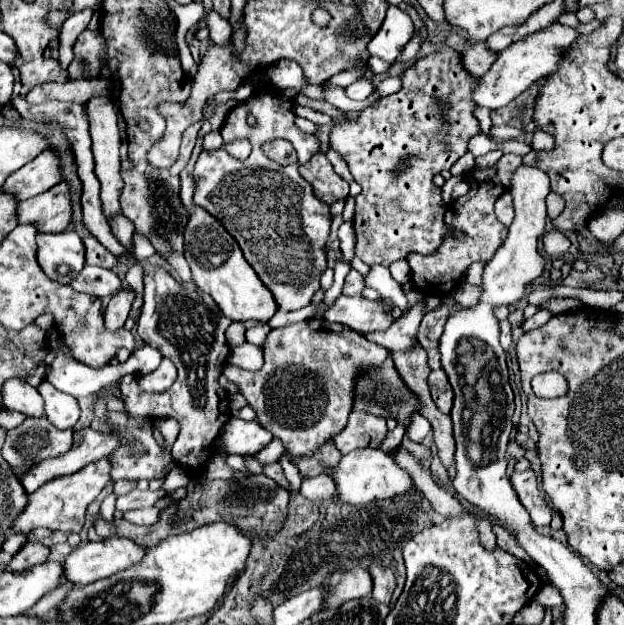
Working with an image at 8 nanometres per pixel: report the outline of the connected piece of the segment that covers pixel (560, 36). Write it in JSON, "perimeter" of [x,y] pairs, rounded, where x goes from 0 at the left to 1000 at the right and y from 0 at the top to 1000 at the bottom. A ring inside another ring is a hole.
{"perimeter":[[[888,35],[885,42],[872,45],[869,51],[859,51],[821,74],[814,74],[788,102],[788,109],[766,128],[763,141],[756,141],[756,160],[766,170],[779,170],[785,176],[804,173],[817,166],[833,147],[840,147],[849,134],[856,134],[865,125],[875,125],[881,115],[891,115],[894,99],[907,77],[913,77],[926,61],[926,51],[913,42],[901,42],[897,35]]]}

